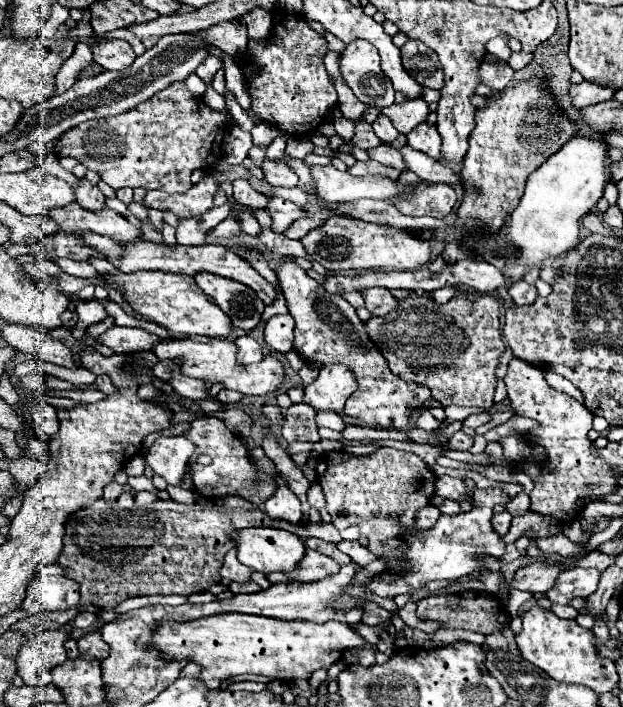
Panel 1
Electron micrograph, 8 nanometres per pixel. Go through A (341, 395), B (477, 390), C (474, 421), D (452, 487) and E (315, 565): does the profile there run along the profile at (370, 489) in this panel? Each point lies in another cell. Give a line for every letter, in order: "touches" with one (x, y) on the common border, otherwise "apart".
A: apart
B: apart
C: apart
D: touches (436, 485)
E: apart

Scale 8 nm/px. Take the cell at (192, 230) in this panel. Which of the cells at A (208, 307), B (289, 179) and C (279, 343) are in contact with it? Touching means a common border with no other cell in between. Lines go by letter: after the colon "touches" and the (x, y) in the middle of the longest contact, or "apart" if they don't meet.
A: apart
B: apart
C: apart

